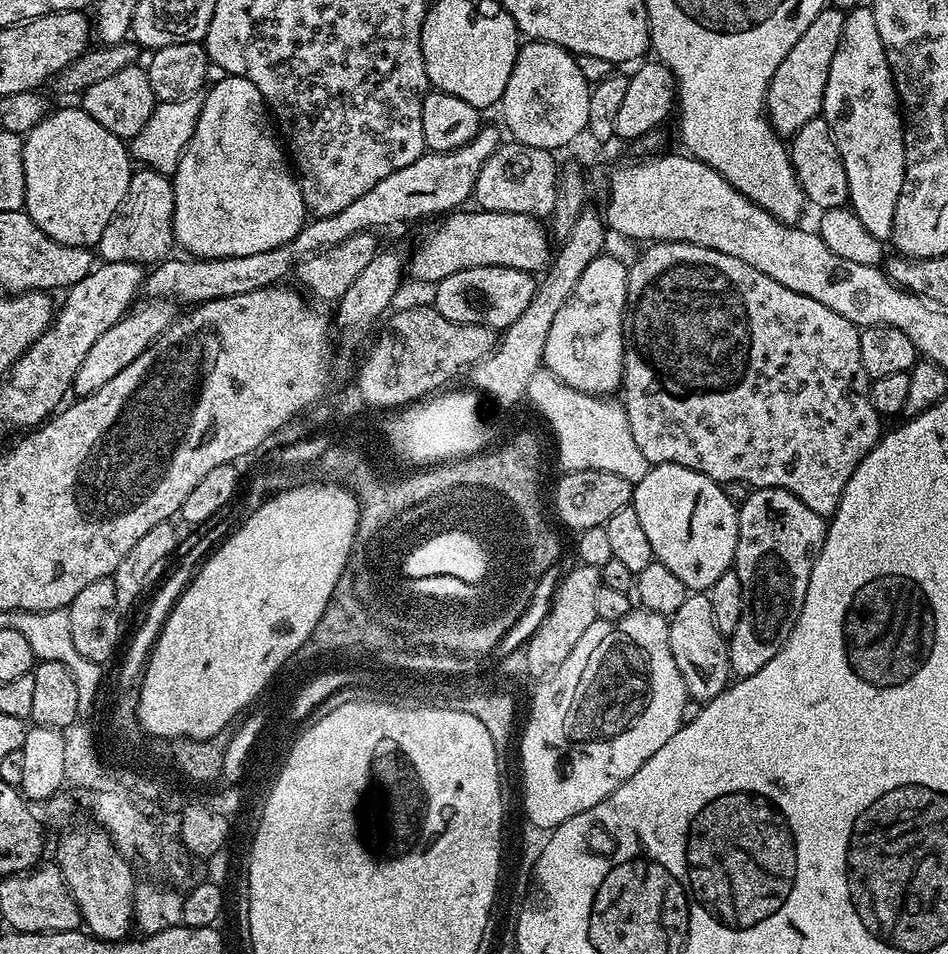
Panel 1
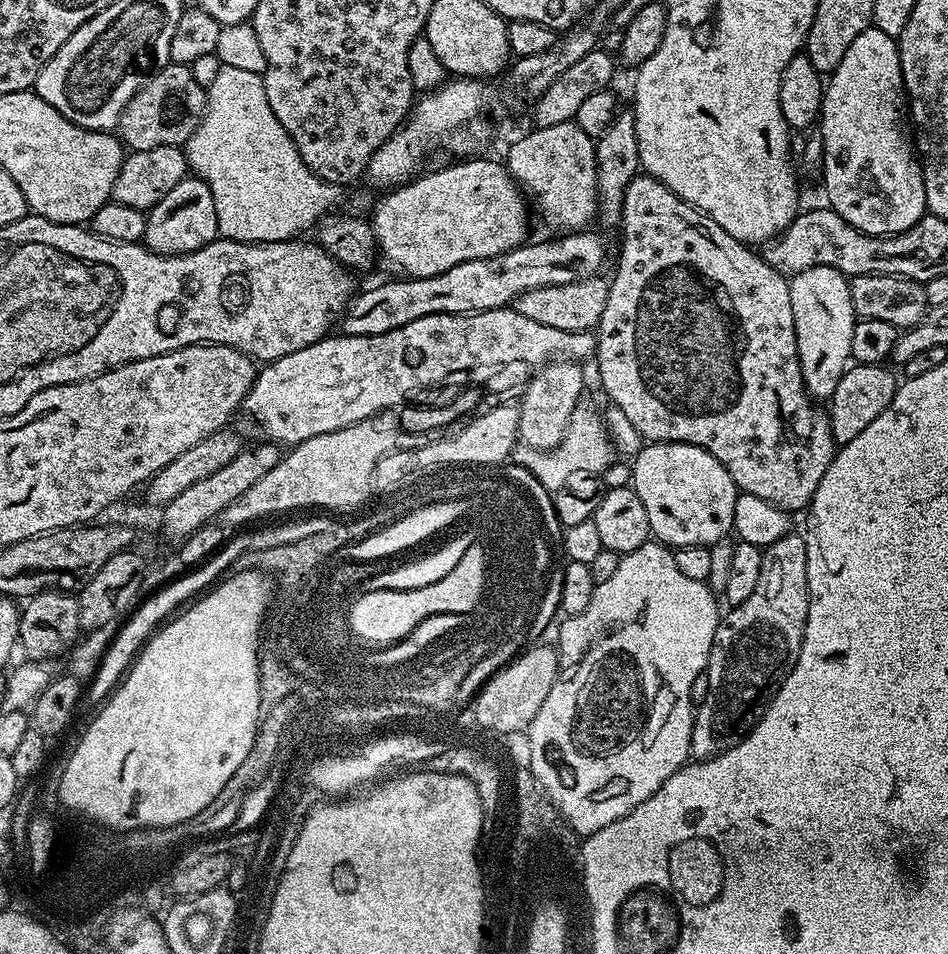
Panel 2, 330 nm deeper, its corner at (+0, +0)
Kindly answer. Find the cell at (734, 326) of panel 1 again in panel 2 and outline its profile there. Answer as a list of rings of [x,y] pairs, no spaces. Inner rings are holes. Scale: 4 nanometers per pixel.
[[[638,174],[624,191],[624,210],[622,213],[622,229],[624,228],[624,245],[620,248],[620,265],[616,268],[616,277],[611,277],[606,298],[606,310],[602,310],[602,318],[596,332],[596,351],[594,361],[600,371],[600,384],[604,392],[616,403],[616,408],[628,419],[628,424],[648,442],[665,444],[666,442],[682,442],[702,446],[734,478],[737,489],[746,494],[754,494],[754,498],[762,498],[762,502],[772,504],[775,508],[789,514],[807,509],[814,498],[814,490],[818,490],[818,482],[822,482],[822,474],[830,466],[836,456],[838,445],[832,436],[827,411],[808,395],[802,382],[802,370],[798,362],[798,346],[794,334],[794,310],[790,310],[790,290],[788,280],[783,272],[774,270],[759,251],[743,244],[738,238],[726,234],[714,218],[699,212],[690,206],[678,194],[674,194],[662,182],[653,176]]]

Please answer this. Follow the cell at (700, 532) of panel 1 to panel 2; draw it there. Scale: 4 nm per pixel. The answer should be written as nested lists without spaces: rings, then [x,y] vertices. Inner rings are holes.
[[[648,442],[632,464],[630,486],[642,498],[646,506],[646,518],[650,518],[652,536],[659,543],[673,549],[682,546],[717,544],[732,532],[734,506],[738,489],[734,478],[702,446],[666,442]]]

